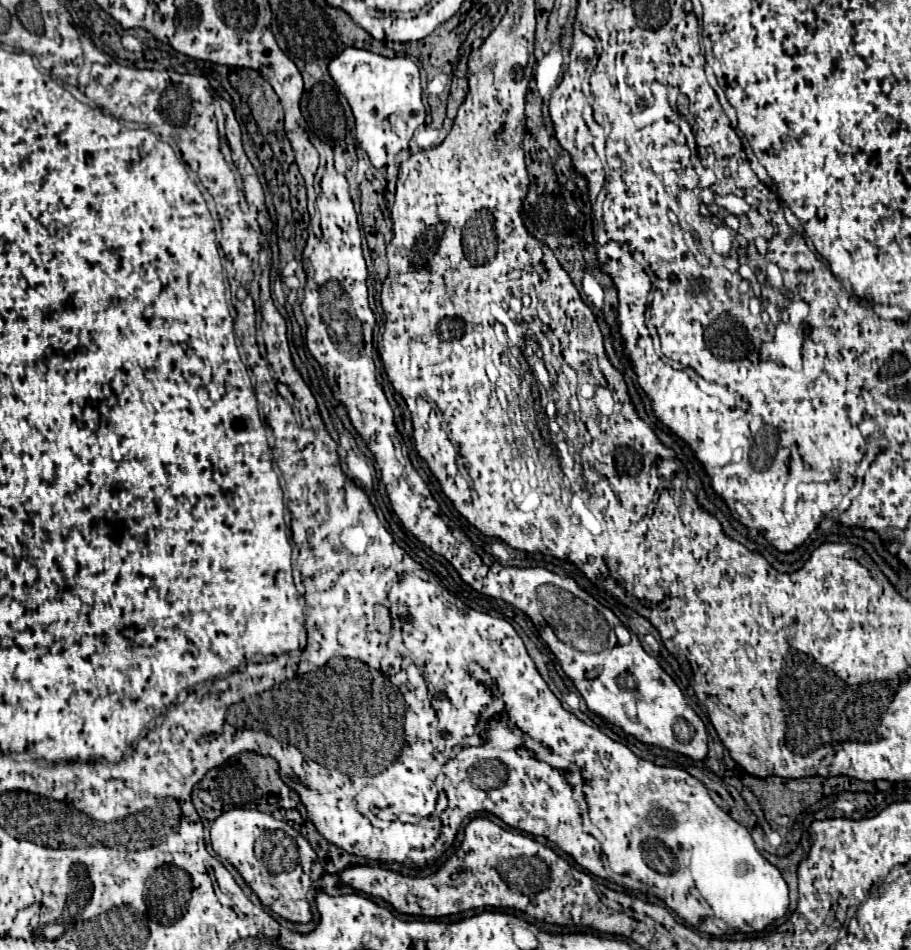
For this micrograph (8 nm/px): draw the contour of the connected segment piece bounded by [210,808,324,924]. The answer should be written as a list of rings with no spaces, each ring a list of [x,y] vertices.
[[[234,808],[214,820],[210,836],[214,852],[222,860],[232,862],[264,906],[290,922],[306,924],[312,920],[306,894],[308,888],[324,874],[324,868],[318,862],[314,848],[300,836],[300,832],[270,814]]]

